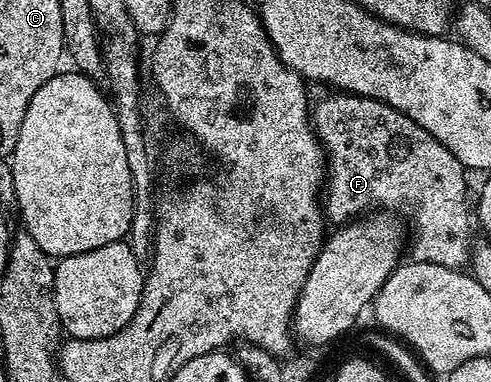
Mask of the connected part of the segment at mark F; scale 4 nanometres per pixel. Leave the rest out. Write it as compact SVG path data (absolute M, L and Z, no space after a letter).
M332 92L329 98L322 99L317 106L315 103L311 115L312 129L320 137L320 143L324 145L326 155L326 185L322 190L322 209L329 223L344 224L349 220L355 219L357 216L367 215L377 208L384 212L397 212L402 216L405 216L404 214L412 214L412 226L410 222L410 254L412 250L411 257L415 261L442 264L446 268L454 268L455 270L464 270L469 265L474 245L473 239L471 240L472 226L474 230L474 218L470 213L470 202L469 206L467 202L468 182L464 179L466 167L458 161L454 156L454 152L450 152L450 148L446 148L434 136L430 136L430 132L426 132L426 128L422 128L414 120L410 120L410 116L398 112L393 106L389 106L387 102L380 102L376 98L361 98L358 94Z

